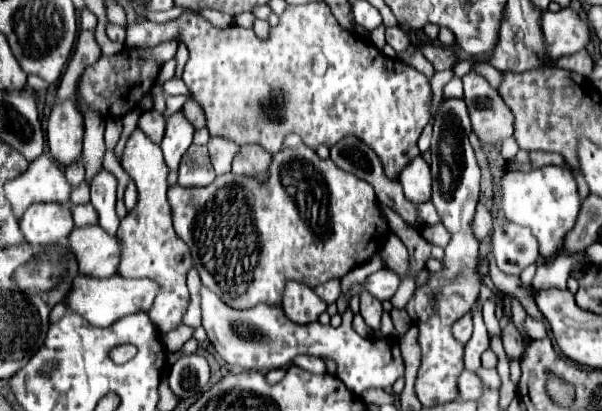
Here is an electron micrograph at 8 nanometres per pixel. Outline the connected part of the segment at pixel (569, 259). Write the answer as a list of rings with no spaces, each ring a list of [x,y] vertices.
[[[559,252],[551,264],[539,264],[533,276],[533,288],[567,288],[567,278],[571,270],[585,258],[583,252],[567,254]]]

